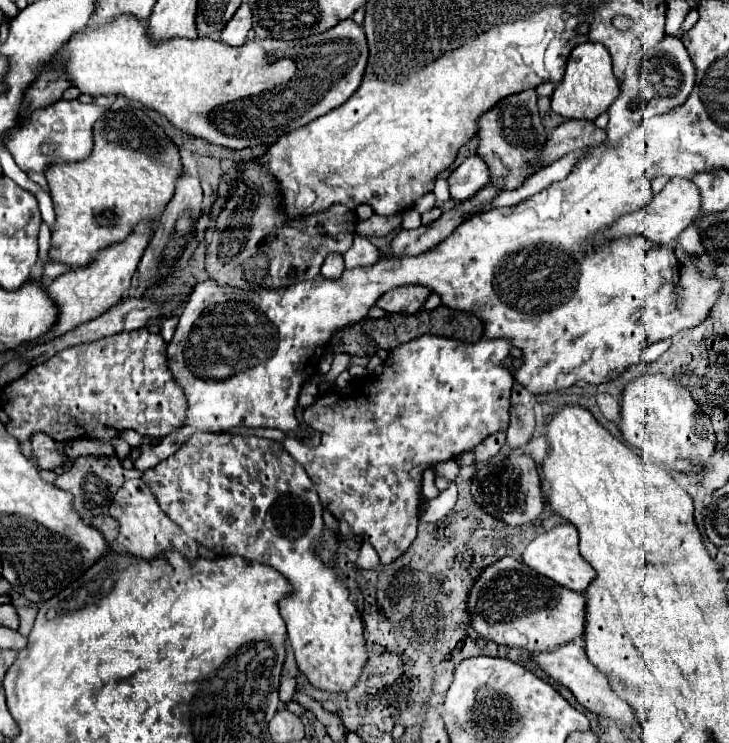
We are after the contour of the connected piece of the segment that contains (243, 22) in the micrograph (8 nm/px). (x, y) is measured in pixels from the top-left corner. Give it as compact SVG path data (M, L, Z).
M243 3L237 9L237 13L233 15L233 19L221 31L221 41L227 45L243 45L249 29L251 29L251 23L253 23L251 21L251 9L247 3Z

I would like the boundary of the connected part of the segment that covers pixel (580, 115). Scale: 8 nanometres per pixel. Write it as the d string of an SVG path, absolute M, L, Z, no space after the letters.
M599 43L577 45L567 61L565 75L551 95L551 109L565 119L589 119L605 113L609 105L619 97L619 81L613 73L611 55Z

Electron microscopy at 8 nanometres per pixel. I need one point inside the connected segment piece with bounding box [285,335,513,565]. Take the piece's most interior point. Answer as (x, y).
(437, 397)

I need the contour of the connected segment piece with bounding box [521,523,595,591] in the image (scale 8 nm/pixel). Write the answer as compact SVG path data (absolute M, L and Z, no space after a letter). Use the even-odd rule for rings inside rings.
M569 523L565 525L559 525L559 527L553 527L549 533L543 533L543 535L537 535L523 551L523 557L521 561L525 565L529 565L533 571L549 577L551 581L555 581L557 585L561 587L567 587L567 589L573 589L573 591L581 591L585 589L593 577L595 577L595 571L589 567L589 563L579 555L579 549L577 549L577 543L579 543L579 535L577 535L577 529Z

